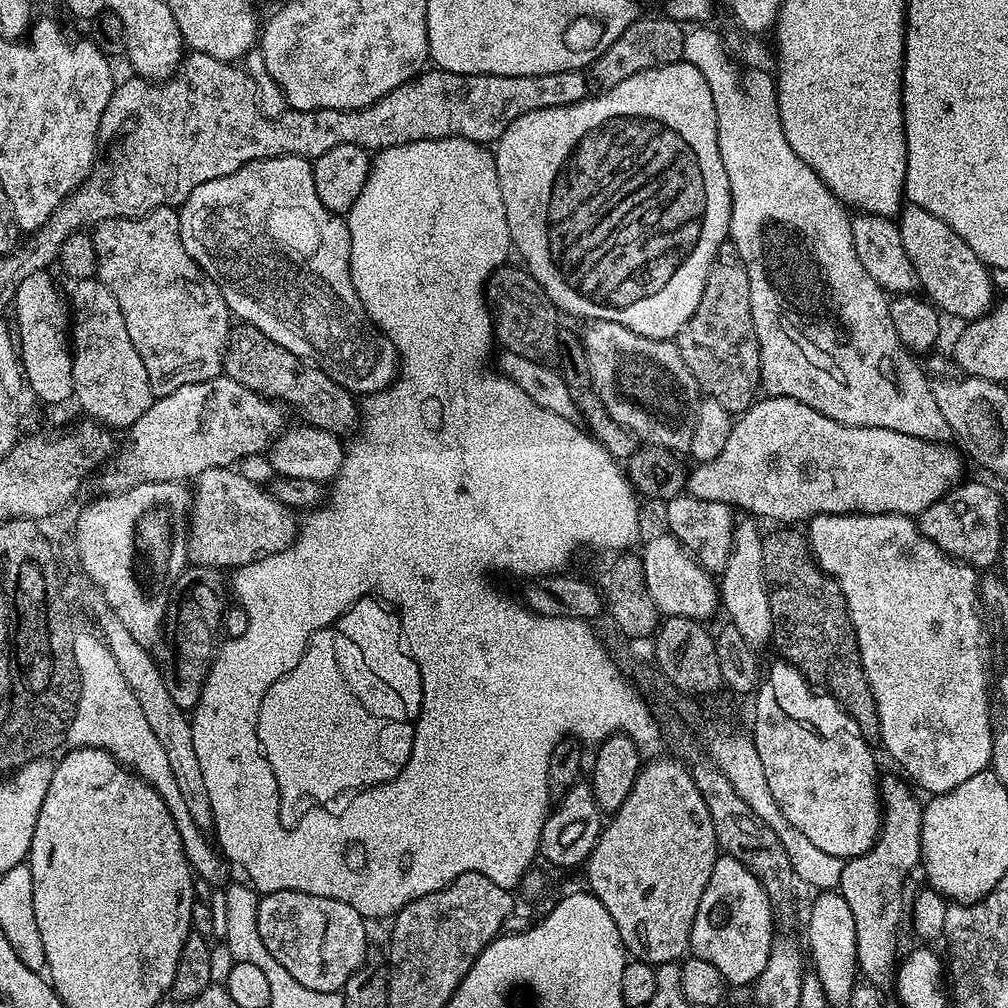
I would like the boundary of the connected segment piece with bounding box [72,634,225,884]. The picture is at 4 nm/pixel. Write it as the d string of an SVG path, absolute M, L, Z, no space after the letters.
M94 634L94 636L89 635L80 644L80 657L82 658L84 699L78 702L78 714L74 716L76 722L72 733L84 741L84 748L101 748L103 752L111 754L121 766L129 770L136 764L132 771L140 768L136 775L144 772L140 779L148 776L145 782L152 780L150 786L156 784L153 789L166 804L166 810L170 810L170 818L174 818L174 826L178 826L184 853L193 873L201 881L204 879L212 884L220 883L224 878L225 861L218 860L217 851L214 848L212 850L208 845L209 837L190 818L189 807L186 806L185 799L178 790L178 784L172 784L174 773L168 772L170 761L168 758L164 760L166 751L163 750L162 743L158 742L157 735L149 732L146 717L142 714L142 707L138 704L138 698L134 696L123 678L114 654L108 649L104 640Z

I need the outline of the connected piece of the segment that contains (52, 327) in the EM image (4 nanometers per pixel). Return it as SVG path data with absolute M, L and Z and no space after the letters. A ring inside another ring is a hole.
M51 271L30 274L16 286L14 312L20 323L19 357L27 387L33 388L45 402L52 403L72 391L72 353L70 343L70 300L56 285Z

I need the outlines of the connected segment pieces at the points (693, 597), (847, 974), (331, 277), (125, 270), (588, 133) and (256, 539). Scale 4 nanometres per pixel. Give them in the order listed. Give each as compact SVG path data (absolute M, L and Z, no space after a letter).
M671 534L656 536L642 551L642 563L644 566L644 587L648 589L648 596L656 604L656 608L664 616L685 616L691 620L707 621L707 616L712 616L721 607L721 591L713 573L703 568L700 561L688 551L688 547L682 541Z
M824 890L812 904L806 928L808 953L813 971L819 978L820 988L831 1005L847 1005L858 980L857 931L854 916L843 895L836 890Z
M271 156L265 160L250 162L238 170L234 170L234 174L226 174L222 178L202 182L202 186L198 186L198 190L194 190L190 194L190 198L184 201L182 205L182 212L186 217L186 228L191 239L193 236L216 259L221 274L242 295L249 296L266 315L281 320L288 328L293 328L325 360L323 363L330 369L332 379L337 380L342 387L351 390L353 393L371 394L387 388L396 379L398 375L396 348L392 345L392 341L382 334L381 329L377 328L369 319L368 312L364 309L364 304L360 300L360 295L356 292L356 287L352 281L352 267L350 266L352 239L350 238L347 219L343 215L331 212L322 202L322 198L318 198L312 166L313 161L303 156Z
M172 206L155 208L143 216L103 220L101 224L95 225L92 236L99 279L118 298L128 328L140 348L142 362L146 366L152 387L161 396L187 384L206 382L221 375L224 372L224 353L228 350L228 304L224 301L219 286L196 265L195 258L188 253L184 236L186 240L181 213Z
M680 59L673 64L657 65L631 74L624 81L600 90L597 96L589 94L573 104L522 114L522 118L515 120L504 131L496 147L498 150L494 155L496 166L500 170L500 188L503 190L513 247L517 253L522 254L526 260L525 267L542 286L557 311L566 316L568 314L574 318L584 318L586 322L618 322L646 338L675 338L682 326L690 322L694 310L698 310L698 302L702 302L709 270L716 263L716 253L725 243L732 222L732 190L718 148L714 98L710 94L706 78L702 78L702 70L698 70L698 66L689 64L687 60Z
M235 467L211 468L201 477L195 477L196 497L190 500L192 521L188 524L188 540L186 546L194 560L198 562L214 562L214 564L234 564L236 566L249 564L261 556L269 556L284 548L293 547L298 536L298 524L293 509L277 500L271 491L259 488L252 480L247 480Z

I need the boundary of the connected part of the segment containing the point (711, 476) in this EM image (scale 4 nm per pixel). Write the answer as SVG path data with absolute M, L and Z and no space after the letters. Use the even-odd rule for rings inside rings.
M766 396L763 397L764 400L755 401L751 407L747 409L747 411L741 413L736 419L735 422L729 427L729 432L726 440L726 445L722 448L722 453L718 454L718 458L714 460L709 461L703 461L702 463L699 463L696 467L698 467L695 471L694 469L687 475L687 481L685 486L685 491L687 492L687 495L697 497L699 500L704 501L722 501L724 503L730 503L733 505L738 504L740 507L758 515L762 516L764 518L770 518L772 520L778 520L780 524L795 524L794 522L798 522L801 520L801 522L806 522L810 519L812 519L815 516L820 516L822 513L870 513L870 514L882 514L882 513L898 513L900 515L904 516L910 516L910 517L917 517L921 513L923 513L926 509L929 508L933 504L934 501L938 501L941 499L941 497L944 496L944 493L949 491L954 485L955 482L960 478L958 477L961 470L962 470L962 460L959 456L959 454L950 447L950 444L946 445L937 441L928 441L924 439L918 439L914 438L912 435L906 435L906 434L898 434L897 431L892 430L886 430L885 427L855 427L852 424L844 424L840 423L836 419L832 419L829 416L826 416L822 414L820 411L814 410L810 406L806 406L805 403L798 402L797 399L788 399L785 396Z

